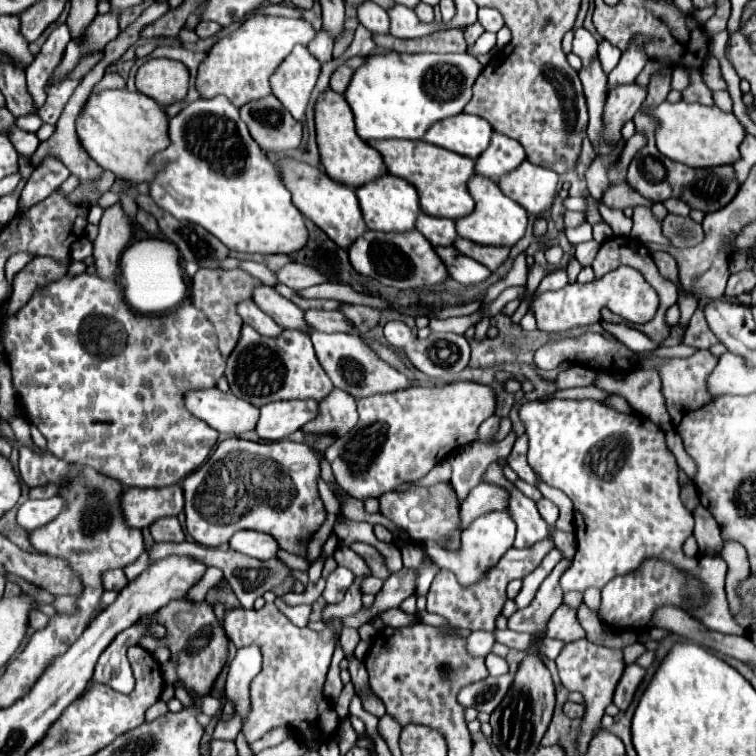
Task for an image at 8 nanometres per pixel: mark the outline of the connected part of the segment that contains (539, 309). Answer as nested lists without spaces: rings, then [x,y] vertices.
[[[617,268],[605,274],[603,278],[595,278],[589,284],[579,284],[579,282],[567,284],[565,288],[557,292],[545,292],[531,302],[531,308],[535,310],[535,318],[537,318],[537,328],[545,332],[563,332],[573,326],[599,322],[599,310],[605,306],[613,314],[625,318],[627,322],[643,324],[655,316],[659,298],[635,268]]]

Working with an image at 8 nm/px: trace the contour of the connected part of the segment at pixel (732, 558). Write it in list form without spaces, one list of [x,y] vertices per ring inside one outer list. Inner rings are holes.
[[[725,540],[723,550],[721,550],[721,558],[727,562],[729,570],[727,570],[727,600],[729,600],[729,608],[737,610],[737,598],[735,598],[735,584],[739,580],[739,576],[749,574],[749,558],[747,558],[747,550],[735,542],[735,540]]]

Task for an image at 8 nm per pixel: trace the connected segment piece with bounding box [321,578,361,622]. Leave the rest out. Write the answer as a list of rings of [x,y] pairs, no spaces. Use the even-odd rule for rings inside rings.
[[[357,578],[357,580],[353,582],[353,586],[347,590],[347,594],[343,596],[341,602],[337,602],[337,604],[325,604],[325,606],[323,606],[323,610],[321,610],[323,622],[329,622],[329,620],[333,620],[333,618],[343,618],[343,616],[355,614],[355,612],[361,608],[359,584],[361,584],[361,580]]]

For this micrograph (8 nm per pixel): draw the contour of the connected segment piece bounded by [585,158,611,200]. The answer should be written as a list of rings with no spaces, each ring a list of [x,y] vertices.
[[[597,158],[597,166],[591,166],[585,176],[587,176],[587,188],[589,188],[591,196],[601,200],[605,190],[609,190],[609,186],[611,186],[609,178],[605,174],[605,160]]]

